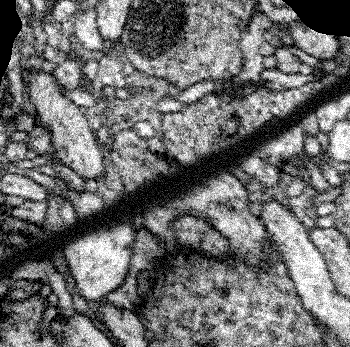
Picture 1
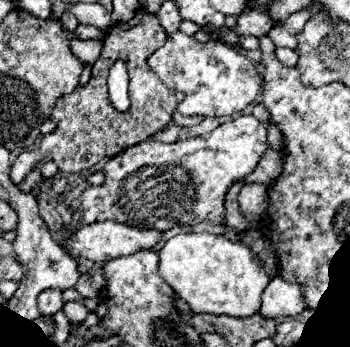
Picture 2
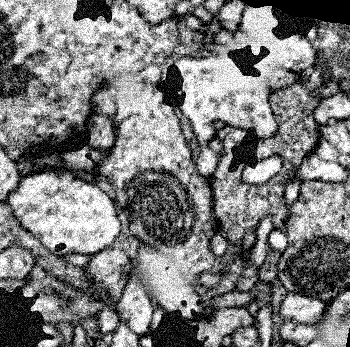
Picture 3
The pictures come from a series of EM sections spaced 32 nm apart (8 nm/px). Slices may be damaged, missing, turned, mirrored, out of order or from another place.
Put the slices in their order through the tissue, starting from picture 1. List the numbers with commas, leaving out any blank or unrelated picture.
1, 3, 2

